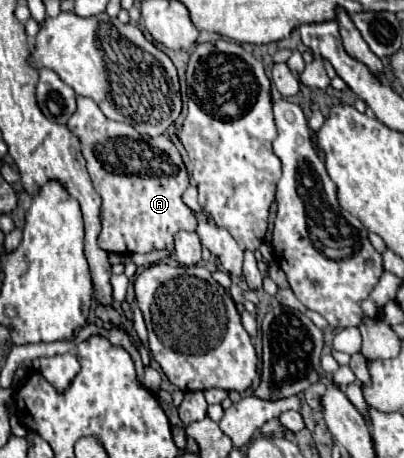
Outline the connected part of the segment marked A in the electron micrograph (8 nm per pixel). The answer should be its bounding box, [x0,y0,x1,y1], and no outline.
[67,97,197,253]

